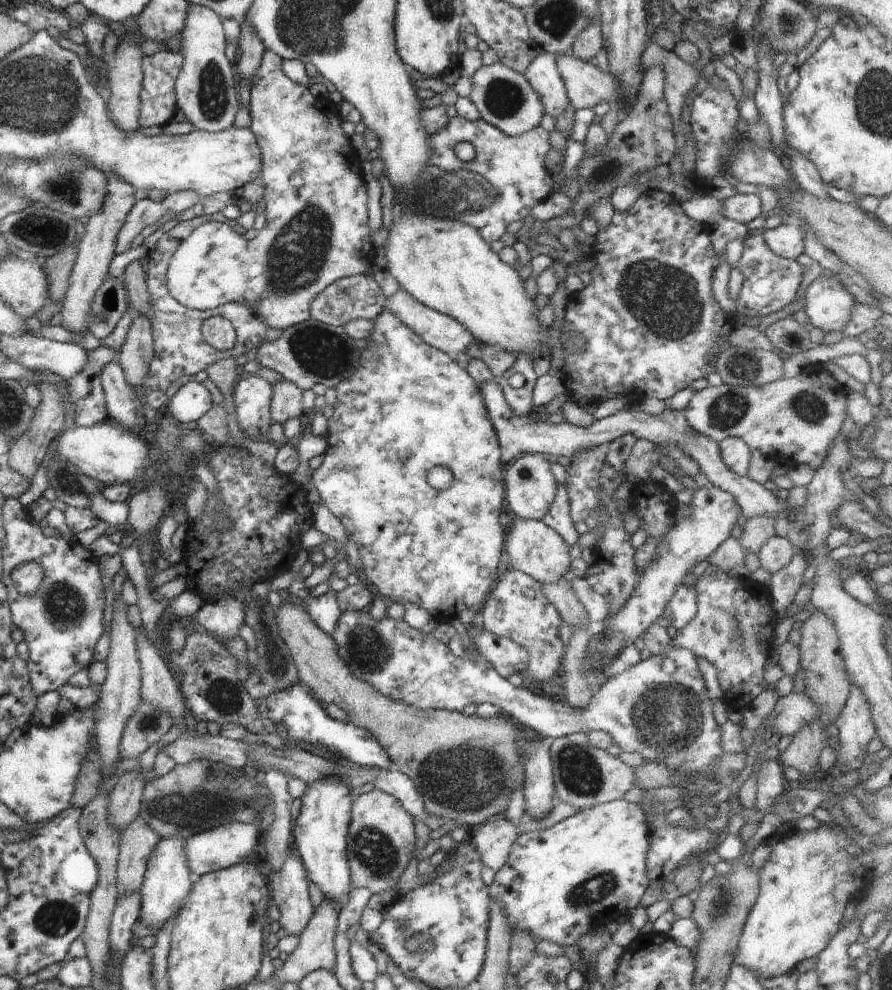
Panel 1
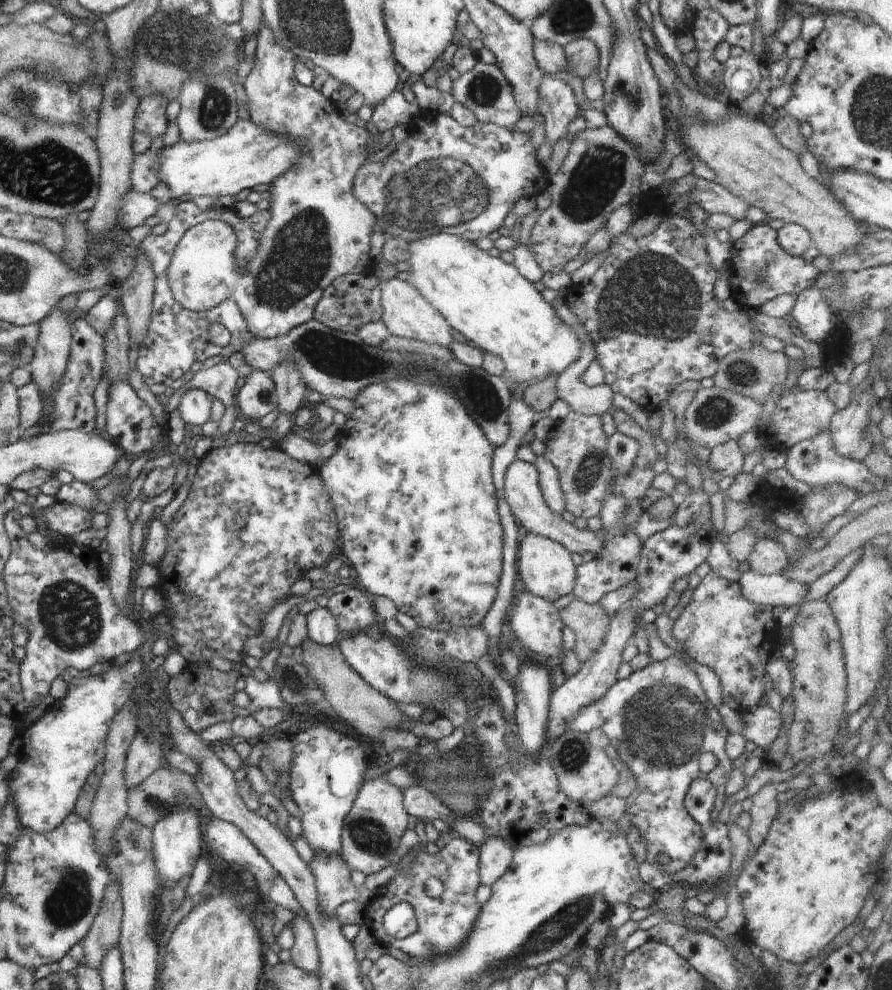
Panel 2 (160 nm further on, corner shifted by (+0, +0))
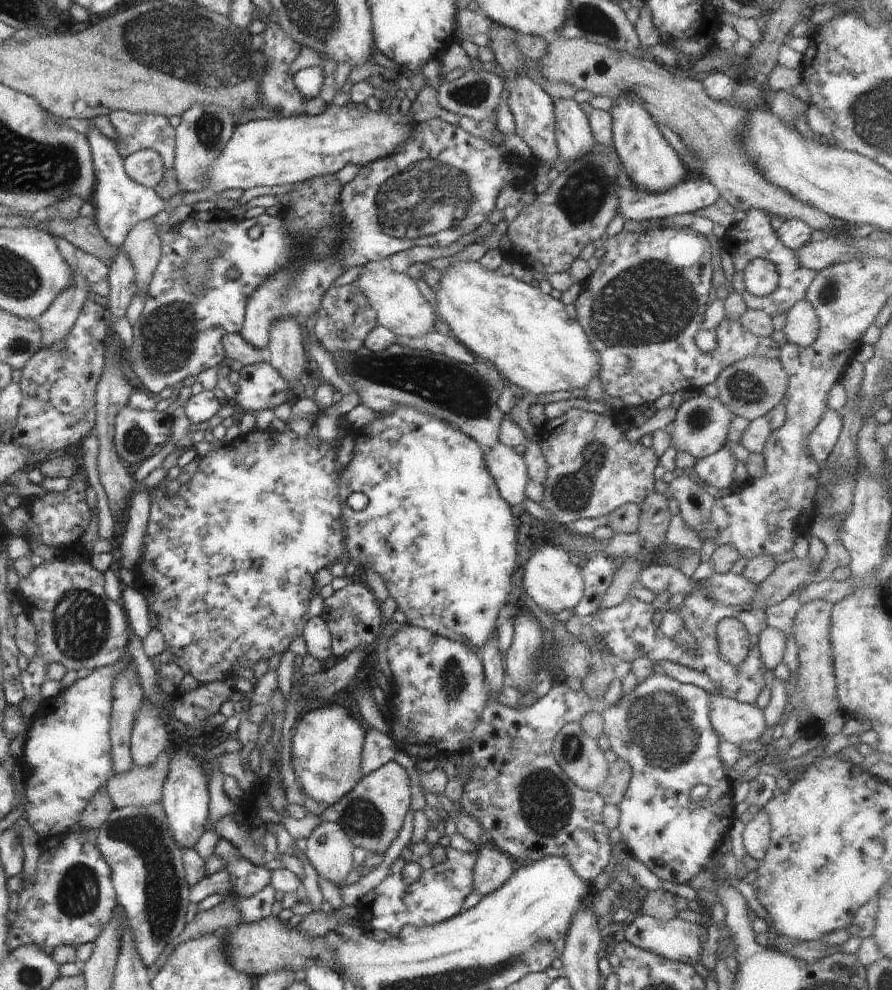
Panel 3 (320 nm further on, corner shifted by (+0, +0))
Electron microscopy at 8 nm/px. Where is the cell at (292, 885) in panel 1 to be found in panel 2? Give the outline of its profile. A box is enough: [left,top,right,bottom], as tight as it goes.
[287,912,321,974]

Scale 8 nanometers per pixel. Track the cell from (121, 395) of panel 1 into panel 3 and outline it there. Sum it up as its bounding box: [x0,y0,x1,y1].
[114,404,171,466]

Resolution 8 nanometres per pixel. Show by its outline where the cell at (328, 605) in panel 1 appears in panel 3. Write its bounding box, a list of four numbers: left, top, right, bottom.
[301,616,333,665]

